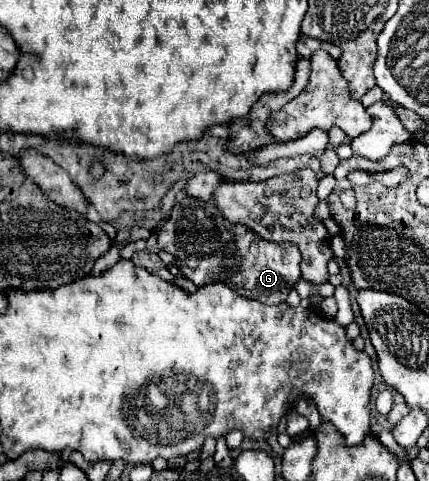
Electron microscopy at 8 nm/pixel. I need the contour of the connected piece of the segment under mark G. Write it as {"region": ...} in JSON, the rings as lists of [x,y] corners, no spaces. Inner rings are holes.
{"region":[[[185,198],[173,206],[173,218],[163,224],[157,244],[181,262],[179,270],[195,286],[223,282],[243,298],[263,304],[285,302],[291,286],[301,278],[301,252],[295,244],[263,240],[243,224],[225,222],[213,204],[197,198]]]}

